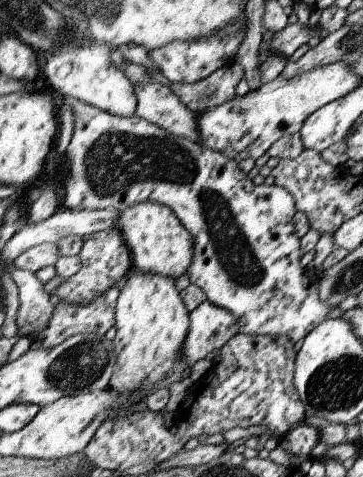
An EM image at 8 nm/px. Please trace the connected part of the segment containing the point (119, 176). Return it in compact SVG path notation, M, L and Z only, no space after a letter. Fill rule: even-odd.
M67 100L71 103L75 113L74 135L68 149L66 149L67 172L62 173L60 208L70 210L117 210L118 212L135 204L151 200L158 204L166 205L174 211L182 226L190 233L193 240L193 258L188 267L187 274L194 286L200 287L205 292L207 299L214 305L222 307L232 313L237 320L238 334L260 336L287 336L292 344L300 339L305 339L319 324L322 324L328 313L334 308L327 305L319 297L319 285L316 280L319 276L306 275L306 269L300 265L303 257L301 251L301 238L297 236L293 218L296 213L294 197L281 186L254 185L250 177L240 167L238 162L228 158L224 153L210 150L193 140L174 136L166 132L162 127L141 119L136 113L132 116L114 116L101 111L99 108L87 105L83 102Z

